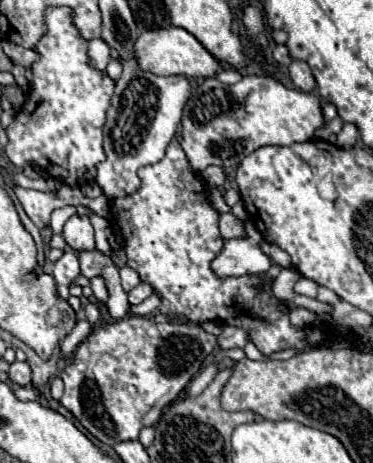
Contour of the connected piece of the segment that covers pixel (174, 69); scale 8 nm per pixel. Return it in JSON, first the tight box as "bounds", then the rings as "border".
{"bounds":[133,26,219,78],"border":[[[169,26],[169,28],[161,28],[161,30],[147,30],[143,32],[135,46],[133,46],[133,60],[137,62],[137,66],[145,72],[153,72],[159,76],[169,76],[169,74],[181,74],[187,78],[209,78],[217,72],[219,62],[207,52],[207,48],[187,30],[177,28],[177,26]]]}

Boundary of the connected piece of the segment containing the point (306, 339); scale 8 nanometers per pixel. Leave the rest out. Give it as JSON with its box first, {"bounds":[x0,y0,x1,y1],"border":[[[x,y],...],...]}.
{"bounds":[111,138,355,356],"border":[[[173,138],[167,146],[161,162],[141,168],[137,176],[141,178],[141,186],[133,194],[111,202],[111,222],[117,222],[117,232],[123,238],[127,266],[131,266],[139,278],[151,284],[153,292],[161,296],[161,314],[181,314],[191,326],[213,320],[243,328],[249,340],[265,356],[285,348],[355,348],[353,342],[339,336],[329,336],[319,326],[295,328],[289,320],[287,302],[277,300],[271,294],[271,282],[261,284],[261,274],[219,278],[211,270],[213,258],[225,244],[219,232],[219,212],[209,204],[205,182],[191,168],[177,138]]]}

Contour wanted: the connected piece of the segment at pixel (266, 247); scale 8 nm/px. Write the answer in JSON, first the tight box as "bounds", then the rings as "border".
{"bounds":[263,242,291,266],"border":[[[263,242],[263,252],[267,252],[267,256],[271,256],[271,260],[275,264],[279,264],[279,266],[291,266],[291,256],[285,250],[281,250],[279,246]]]}

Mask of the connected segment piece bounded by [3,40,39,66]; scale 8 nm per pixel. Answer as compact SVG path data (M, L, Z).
M3 40L3 50L5 50L5 54L7 54L11 60L15 60L15 62L19 62L19 64L23 64L23 66L31 66L35 60L39 60L39 52L27 50L27 48L23 48L23 46L19 46L19 44L13 44L13 42L9 42L9 40Z

